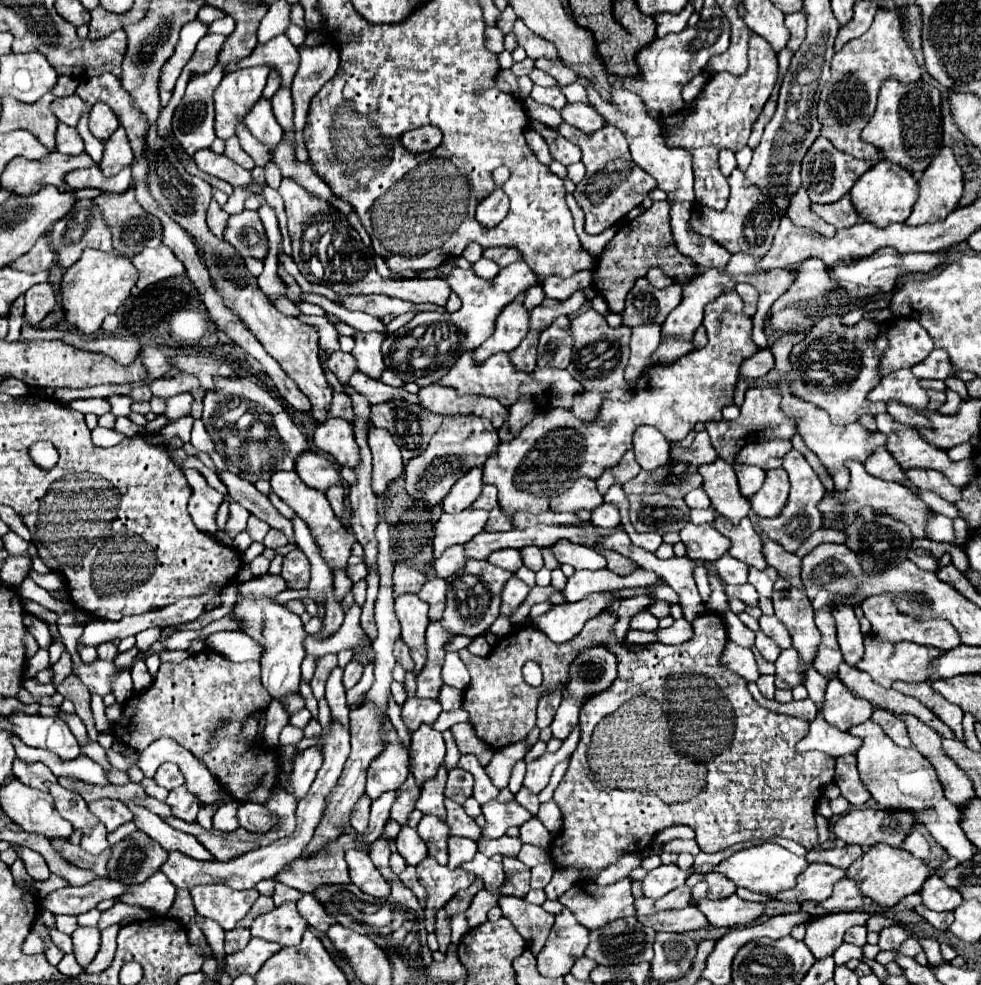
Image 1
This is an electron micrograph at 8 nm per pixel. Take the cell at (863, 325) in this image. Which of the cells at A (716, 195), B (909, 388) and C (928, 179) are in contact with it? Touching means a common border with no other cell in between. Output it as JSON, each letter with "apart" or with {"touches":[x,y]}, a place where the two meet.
{"A":"apart","B":{"touches":[870,391]},"C":"apart"}

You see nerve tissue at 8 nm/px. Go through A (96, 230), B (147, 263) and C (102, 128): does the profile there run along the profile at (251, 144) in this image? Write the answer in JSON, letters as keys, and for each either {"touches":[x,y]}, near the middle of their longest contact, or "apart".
{"A":"apart","B":"apart","C":"apart"}

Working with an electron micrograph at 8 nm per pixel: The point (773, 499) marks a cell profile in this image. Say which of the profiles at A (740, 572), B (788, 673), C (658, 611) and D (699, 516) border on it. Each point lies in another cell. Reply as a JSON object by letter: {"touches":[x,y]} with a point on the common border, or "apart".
{"A":"apart","B":"apart","C":"apart","D":"apart"}

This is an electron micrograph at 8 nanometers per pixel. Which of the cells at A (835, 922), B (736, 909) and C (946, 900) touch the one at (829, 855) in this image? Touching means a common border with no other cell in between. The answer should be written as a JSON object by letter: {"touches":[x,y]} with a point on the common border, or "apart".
{"A":"apart","B":"apart","C":"apart"}

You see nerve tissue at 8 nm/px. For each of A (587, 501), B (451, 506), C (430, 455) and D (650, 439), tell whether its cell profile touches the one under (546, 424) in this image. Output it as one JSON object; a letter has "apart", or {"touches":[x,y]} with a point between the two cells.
{"A":{"touches":[570,487]},"B":{"touches":[481,476]},"C":{"touches":[492,455]},"D":{"touches":[654,427]}}

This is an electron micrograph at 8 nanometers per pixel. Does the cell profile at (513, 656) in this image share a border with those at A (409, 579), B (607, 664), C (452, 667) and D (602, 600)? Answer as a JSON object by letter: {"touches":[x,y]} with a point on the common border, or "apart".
{"A":"apart","B":{"touches":[577,655]},"C":{"touches":[467,669]},"D":{"touches":[569,639]}}

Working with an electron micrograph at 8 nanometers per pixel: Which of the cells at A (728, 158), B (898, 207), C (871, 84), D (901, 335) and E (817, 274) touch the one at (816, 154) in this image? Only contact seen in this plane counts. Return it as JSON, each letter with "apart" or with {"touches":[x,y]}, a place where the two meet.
{"A":"apart","B":{"touches":[858,178]},"C":{"touches":[845,151]},"D":"apart","E":"apart"}

